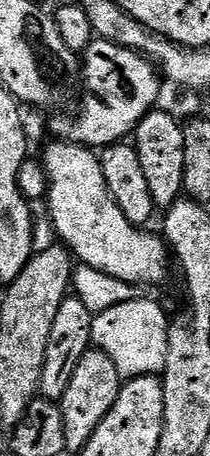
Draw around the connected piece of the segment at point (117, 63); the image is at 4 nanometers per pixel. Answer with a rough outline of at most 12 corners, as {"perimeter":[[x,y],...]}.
{"perimeter":[[96,39],[84,104],[57,140],[103,149],[157,106],[161,76],[139,51]]}

